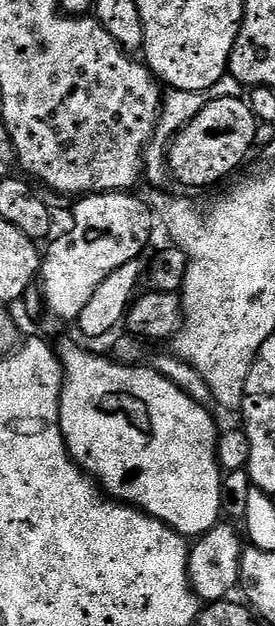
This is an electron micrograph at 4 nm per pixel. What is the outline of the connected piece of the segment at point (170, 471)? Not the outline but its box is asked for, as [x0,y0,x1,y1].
[58,343,222,537]

